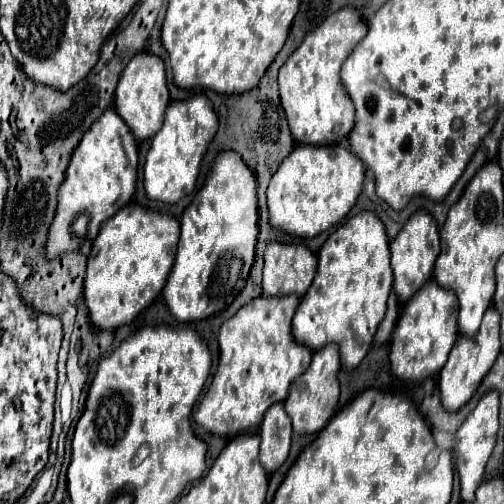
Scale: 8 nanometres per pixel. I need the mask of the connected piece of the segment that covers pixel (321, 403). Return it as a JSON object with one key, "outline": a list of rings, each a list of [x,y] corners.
{"outline":[[[330,343],[318,351],[314,351],[312,355],[312,363],[306,369],[304,375],[300,375],[292,389],[288,399],[284,401],[284,409],[292,421],[292,429],[298,435],[306,435],[306,433],[318,433],[328,419],[334,415],[336,403],[338,403],[338,371],[340,371],[340,353],[338,353],[338,345]]]}

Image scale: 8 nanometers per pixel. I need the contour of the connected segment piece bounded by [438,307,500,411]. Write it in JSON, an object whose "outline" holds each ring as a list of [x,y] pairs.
{"outline":[[[490,307],[484,313],[482,325],[476,333],[476,337],[458,337],[458,341],[454,343],[450,357],[446,361],[446,365],[440,371],[440,399],[442,399],[442,407],[446,411],[458,411],[460,407],[464,407],[472,395],[476,393],[478,385],[482,383],[482,379],[486,377],[486,373],[490,371],[490,367],[494,365],[496,357],[500,353],[500,315],[494,307]]]}

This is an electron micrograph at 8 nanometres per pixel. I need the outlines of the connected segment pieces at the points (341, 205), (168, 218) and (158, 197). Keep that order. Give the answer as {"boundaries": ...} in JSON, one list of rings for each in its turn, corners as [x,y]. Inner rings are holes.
{"boundaries":[[[[294,145],[266,189],[268,223],[292,237],[314,237],[346,217],[362,191],[362,183],[364,165],[352,151],[340,145]]],[[[128,203],[124,209],[120,209],[120,213],[114,213],[112,219],[104,221],[96,241],[92,243],[92,251],[88,255],[88,271],[84,277],[84,303],[88,307],[88,317],[96,329],[114,331],[122,327],[156,299],[174,265],[178,237],[180,223],[172,215],[148,211],[136,203]]],[[[196,95],[168,105],[164,125],[154,135],[144,163],[144,189],[150,201],[178,203],[182,197],[194,191],[202,157],[206,155],[216,131],[218,117],[206,95]]]]}

